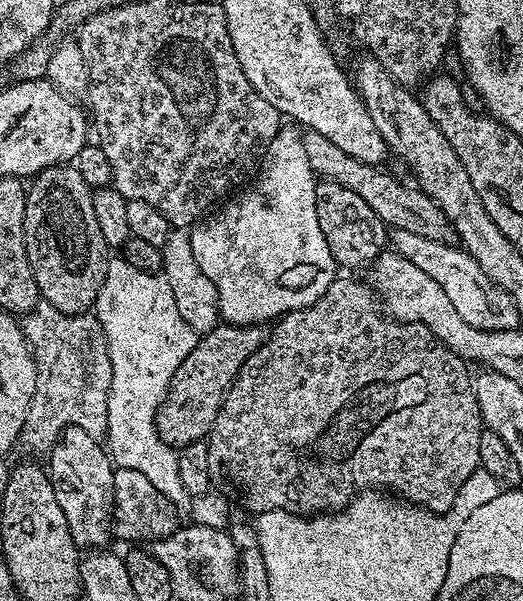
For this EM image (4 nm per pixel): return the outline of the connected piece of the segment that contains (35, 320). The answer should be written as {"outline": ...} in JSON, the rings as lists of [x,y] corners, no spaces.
{"outline":[[[40,301],[21,324],[24,337],[34,352],[36,365],[36,391],[32,395],[31,408],[28,410],[25,439],[33,446],[39,447],[43,439],[49,438],[50,435],[62,436],[66,427],[80,427],[85,429],[85,433],[96,437],[106,436],[113,365],[109,361],[103,326],[99,324],[98,319],[91,313],[66,315],[61,313],[61,309],[53,309],[53,305]]]}

